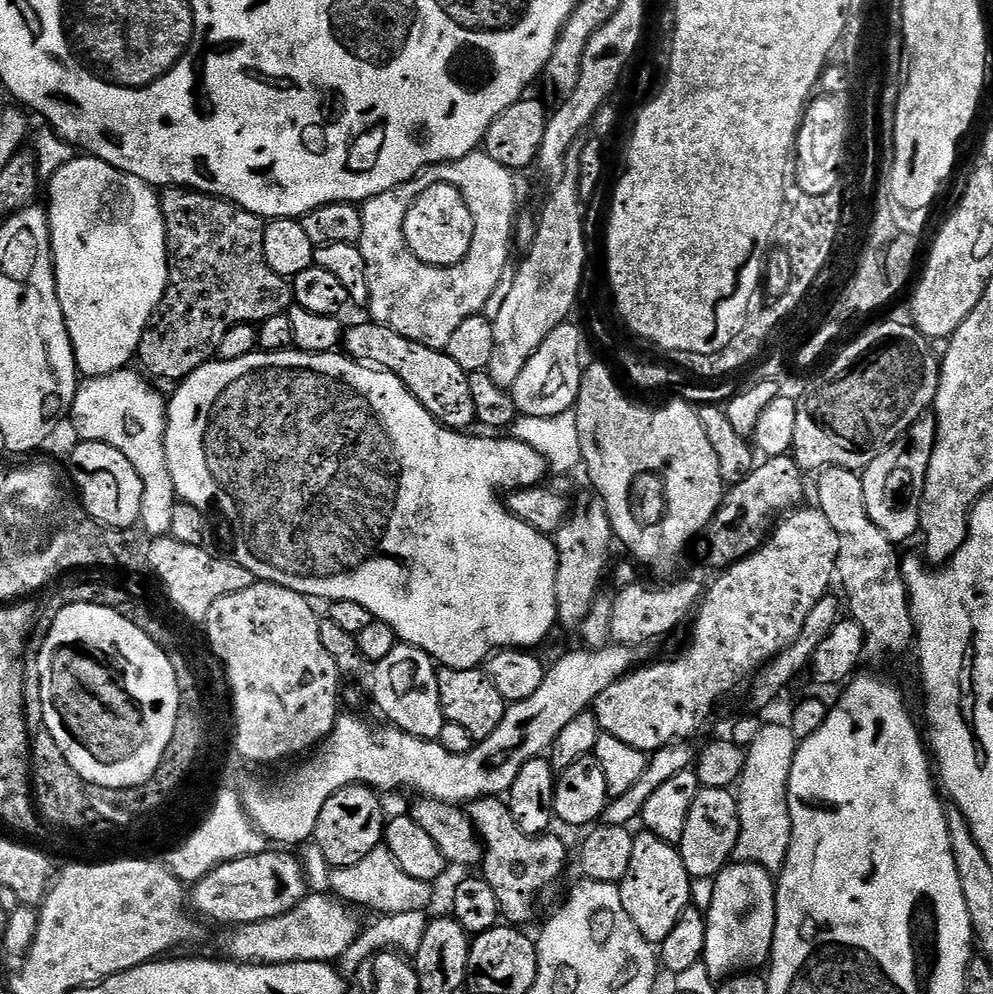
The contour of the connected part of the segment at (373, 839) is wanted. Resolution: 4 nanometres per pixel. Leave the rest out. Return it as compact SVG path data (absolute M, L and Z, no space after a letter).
M347 784L342 790L335 792L322 806L316 823L315 844L321 848L326 862L332 868L354 866L354 862L362 862L370 850L381 847L384 839L384 804L381 793L369 788L367 784Z

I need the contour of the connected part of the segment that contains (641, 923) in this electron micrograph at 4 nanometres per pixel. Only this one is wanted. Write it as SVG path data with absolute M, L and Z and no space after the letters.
M647 830L637 831L635 838L634 854L630 858L630 870L626 870L623 880L618 885L622 894L622 910L630 914L630 922L638 926L638 934L642 934L642 938L646 938L653 946L659 946L670 934L670 930L674 930L678 918L682 918L682 910L686 910L692 904L693 877L689 876L677 845L662 842L662 838L658 838Z

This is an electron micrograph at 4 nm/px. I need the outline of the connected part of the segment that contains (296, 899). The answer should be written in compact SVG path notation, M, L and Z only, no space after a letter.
M267 850L226 861L211 872L203 873L201 879L195 881L196 889L190 892L191 911L205 921L239 926L278 918L294 910L294 906L301 904L309 895L310 887L301 857L296 854L291 856L288 852L291 851Z

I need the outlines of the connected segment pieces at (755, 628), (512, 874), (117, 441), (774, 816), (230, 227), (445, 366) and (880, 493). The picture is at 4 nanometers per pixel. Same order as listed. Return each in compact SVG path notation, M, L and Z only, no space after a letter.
M801 507L785 515L758 551L749 552L743 560L725 567L725 572L713 584L711 581L695 609L696 629L692 632L692 645L685 652L649 668L637 667L598 694L594 711L601 732L619 738L626 742L626 746L634 746L634 750L649 754L667 744L687 741L692 738L688 736L699 730L708 712L715 710L716 704L722 703L744 679L745 683L796 641L798 634L802 634L806 614L810 614L810 610L814 610L814 606L831 589L828 587L834 584L836 576L838 534L834 534L834 526L830 526L826 514L822 514L819 507L811 507Z
M482 796L467 805L468 816L474 822L484 842L482 878L494 886L501 917L512 926L528 926L536 916L540 895L559 878L568 864L568 848L553 834L531 836L514 822L507 799L500 796Z
M126 367L105 376L85 379L84 385L77 390L76 397L74 397L74 392L70 400L72 424L76 427L77 437L80 440L106 442L110 446L114 446L114 450L122 450L122 454L126 454L126 458L130 458L130 462L134 462L134 470L138 470L138 478L142 478L144 483L140 524L149 532L149 537L167 536L170 533L170 522L174 519L174 506L178 503L178 497L174 490L174 478L170 476L166 446L164 445L166 426L168 425L168 406L165 397L160 397L159 390L155 388L157 385L147 375L141 374L139 371L137 371L138 373L132 371L131 367Z
M784 722L765 723L758 738L746 747L744 772L734 792L740 819L740 837L732 852L733 861L758 864L773 874L779 874L783 870L792 845L788 783L797 747L798 741L794 738L792 729Z
M169 186L159 193L160 209L164 215L164 225L166 226L166 234L168 235L168 290L164 294L164 301L156 307L156 313L150 318L150 322L146 326L146 330L142 334L142 342L138 353L138 360L144 363L143 371L149 377L160 380L172 380L171 382L179 382L185 380L194 370L198 370L203 364L216 356L218 346L222 342L222 338L226 338L226 330L230 330L239 324L255 324L282 316L287 313L288 309L294 303L292 294L292 285L287 279L278 274L274 274L274 270L270 270L270 266L266 262L266 254L264 253L264 226L265 221L259 216L255 216L252 212L247 212L244 208L239 208L232 201L224 199L222 196L211 196L209 192L198 192L194 188L177 188Z
M367 322L349 327L344 333L342 348L354 360L359 360L369 366L383 368L386 372L393 372L426 406L426 410L439 424L446 428L457 430L471 429L471 424L477 423L474 408L474 393L470 390L468 373L448 356L447 351L439 348L427 348L410 338L402 338L394 330L384 324Z
M929 414L914 422L885 452L878 454L878 458L874 458L874 462L870 462L868 467L863 469L866 510L870 514L870 522L874 522L874 526L878 526L878 530L882 530L882 534L886 534L886 538L890 538L897 546L903 545L903 540L908 540L920 532L920 503L926 486L926 470L930 466L930 454L935 445L936 418L935 415Z

